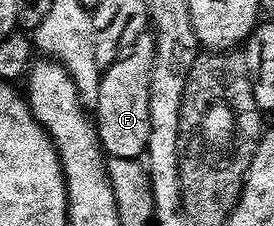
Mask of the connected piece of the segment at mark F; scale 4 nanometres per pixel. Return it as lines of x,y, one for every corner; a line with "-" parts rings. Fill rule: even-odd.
152,33
139,36
136,44
115,64
104,67
95,107
95,125
101,137
102,151
109,158
140,159
145,154
147,140
151,136
151,68
157,51

